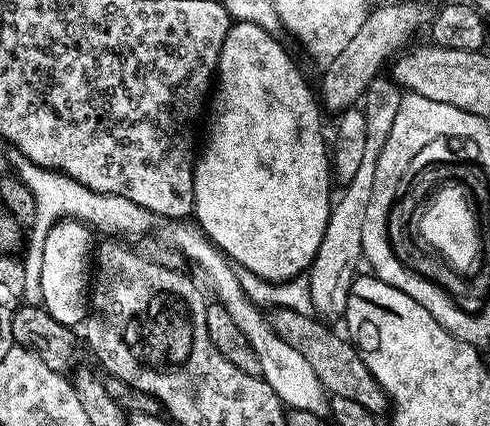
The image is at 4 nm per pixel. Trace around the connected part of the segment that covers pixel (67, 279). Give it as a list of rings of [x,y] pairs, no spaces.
[[[61,219],[43,232],[44,248],[40,251],[40,299],[43,308],[67,327],[75,328],[88,318],[90,306],[90,260],[94,255],[93,232],[78,219]]]

